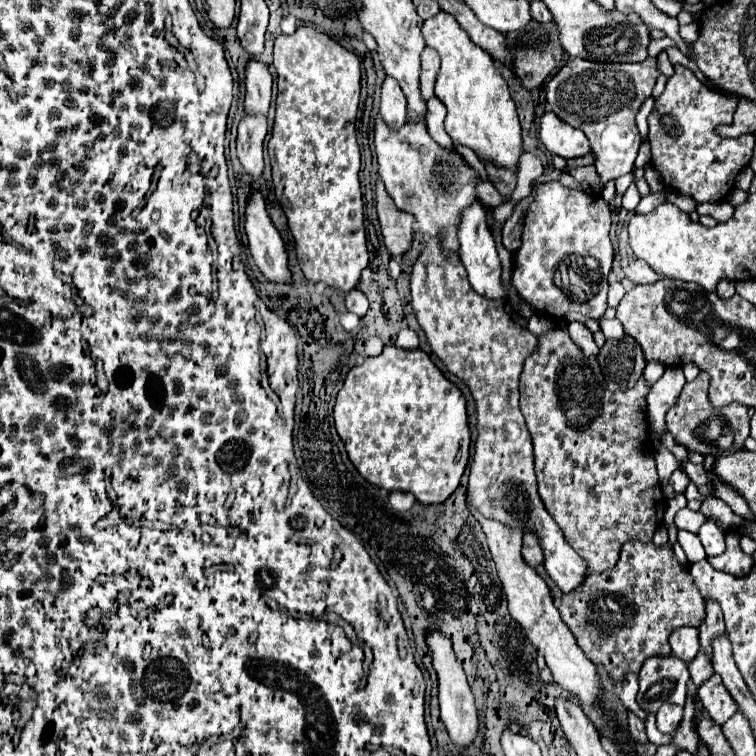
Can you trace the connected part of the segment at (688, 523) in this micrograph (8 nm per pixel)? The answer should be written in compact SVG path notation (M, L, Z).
M688 507L678 510L674 524L679 530L688 530L693 534L697 534L700 526L707 520L707 518L699 511L688 510Z

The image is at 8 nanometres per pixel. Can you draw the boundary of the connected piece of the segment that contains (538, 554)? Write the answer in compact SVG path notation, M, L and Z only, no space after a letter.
M530 532L524 536L524 544L522 544L522 558L526 560L526 564L530 566L538 566L542 564L542 550L538 548L538 540L534 540L534 536L530 536Z

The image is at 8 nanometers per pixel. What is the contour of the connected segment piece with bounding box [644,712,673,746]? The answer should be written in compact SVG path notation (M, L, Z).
M647 712L647 717L644 722L644 725L648 740L656 744L657 746L670 743L672 741L673 736L670 734L661 733L657 729L655 723L656 723L655 715L650 712Z

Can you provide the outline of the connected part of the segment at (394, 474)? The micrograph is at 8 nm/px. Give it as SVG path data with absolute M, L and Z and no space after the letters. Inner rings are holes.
M386 346L382 354L366 358L360 366L354 366L336 396L332 414L336 432L346 446L350 462L370 484L388 492L412 492L422 504L440 504L458 488L470 458L470 420L466 398L460 388L434 366L424 350Z

